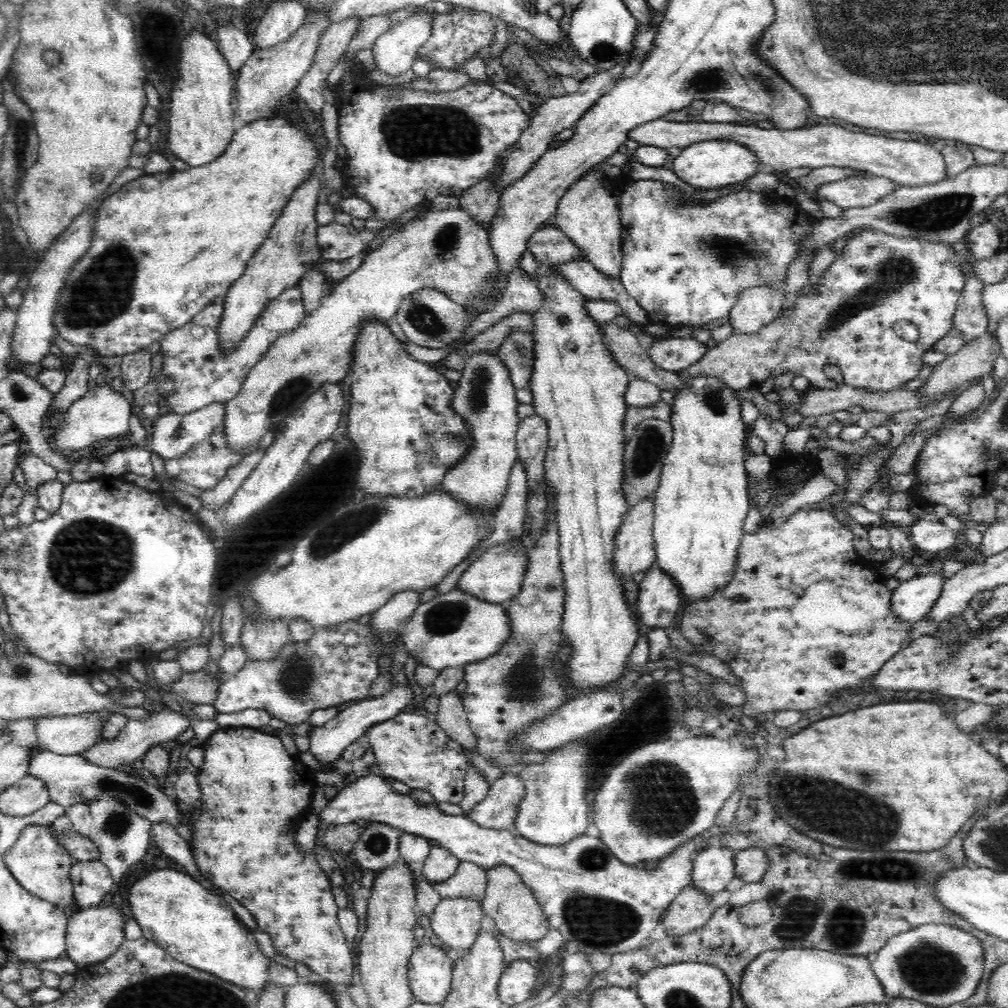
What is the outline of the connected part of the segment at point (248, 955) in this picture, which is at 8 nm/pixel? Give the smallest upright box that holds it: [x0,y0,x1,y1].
[130,870,270,992]

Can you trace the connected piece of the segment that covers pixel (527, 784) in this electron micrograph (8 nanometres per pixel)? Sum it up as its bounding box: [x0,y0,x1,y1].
[513,742,590,845]

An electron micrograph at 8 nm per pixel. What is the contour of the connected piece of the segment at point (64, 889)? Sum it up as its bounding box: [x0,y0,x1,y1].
[5,825,74,907]

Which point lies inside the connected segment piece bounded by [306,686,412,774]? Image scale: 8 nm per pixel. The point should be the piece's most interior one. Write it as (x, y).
(327, 743)

